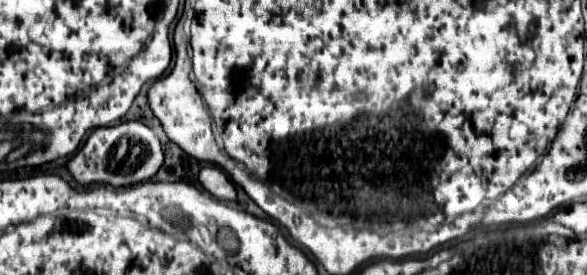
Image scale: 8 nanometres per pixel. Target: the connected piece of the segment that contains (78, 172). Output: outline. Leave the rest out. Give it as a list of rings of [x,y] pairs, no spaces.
[[[126,121],[112,127],[98,127],[86,139],[82,149],[68,159],[66,169],[80,185],[108,183],[112,187],[126,187],[152,179],[164,163],[164,153],[158,137],[138,121]]]

